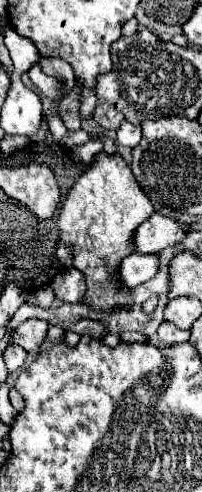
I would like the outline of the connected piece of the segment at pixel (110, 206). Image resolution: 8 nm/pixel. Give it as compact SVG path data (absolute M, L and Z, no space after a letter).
M97 153L87 171L81 173L69 191L57 221L63 241L71 243L75 249L73 265L87 279L87 305L99 311L111 311L131 303L129 289L123 289L117 283L117 267L123 257L135 251L131 241L133 233L153 213L155 209L151 201L141 191L125 159L119 153Z

